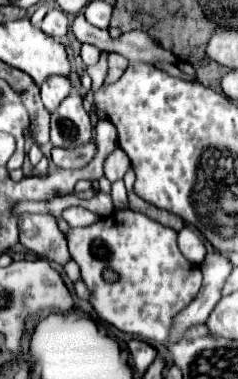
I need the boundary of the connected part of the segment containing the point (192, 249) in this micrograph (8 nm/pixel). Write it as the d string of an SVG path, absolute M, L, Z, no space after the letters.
M187 225L179 231L179 249L181 249L181 253L183 253L187 259L191 259L191 261L197 263L197 265L203 261L203 257L205 257L205 253L207 253L201 235L199 235L195 229L187 227Z

